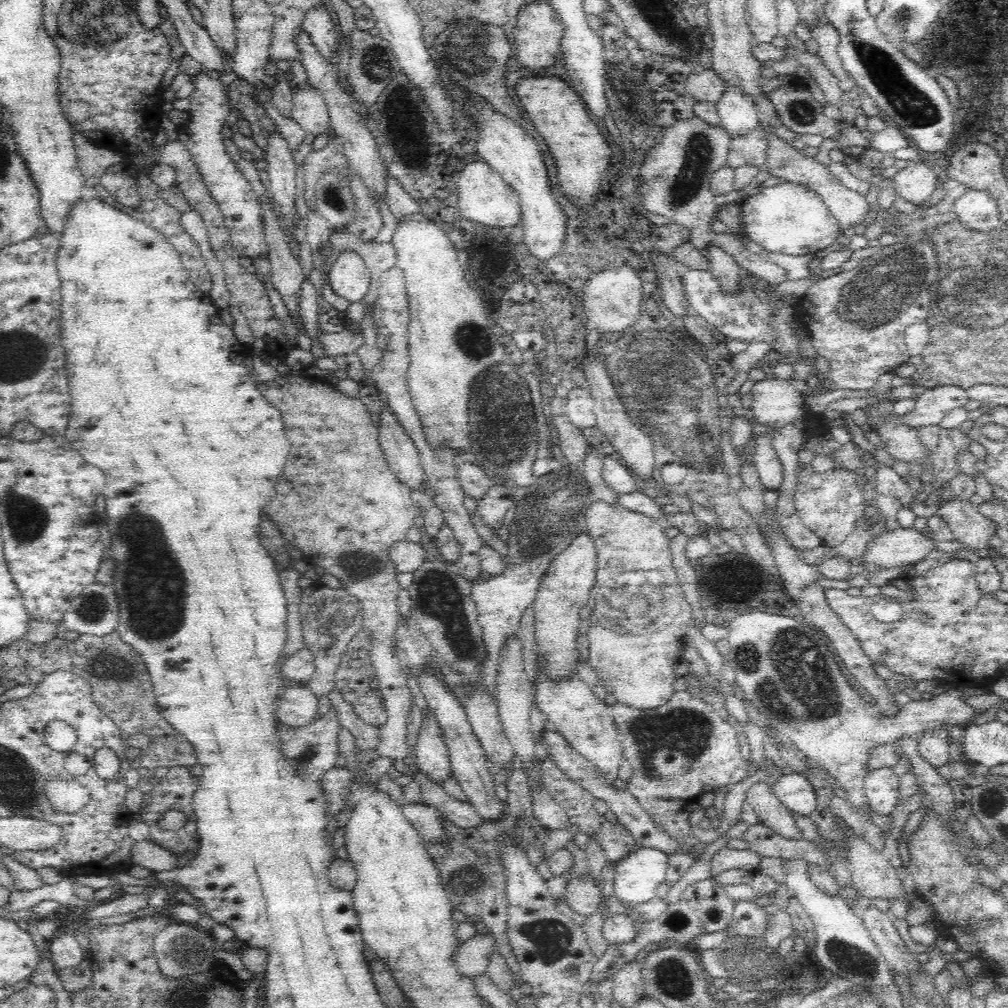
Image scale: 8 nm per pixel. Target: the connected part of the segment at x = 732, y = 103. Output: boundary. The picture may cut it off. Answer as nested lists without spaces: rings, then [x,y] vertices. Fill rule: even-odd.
[[[725,87],[725,93],[715,107],[721,118],[721,127],[731,140],[746,136],[761,124],[754,101],[738,87]]]

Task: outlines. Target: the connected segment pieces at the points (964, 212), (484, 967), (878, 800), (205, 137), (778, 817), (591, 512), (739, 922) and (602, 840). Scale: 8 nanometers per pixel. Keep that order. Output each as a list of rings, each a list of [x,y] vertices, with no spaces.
[[[967,189],[952,205],[956,220],[964,227],[987,232],[1002,227],[996,201],[986,192]]]
[[[489,931],[477,933],[460,943],[454,952],[458,975],[473,980],[486,974],[494,951],[496,951],[496,939]]]
[[[892,767],[872,770],[863,786],[871,810],[882,816],[890,815],[897,805],[898,786],[898,778]]]
[[[206,72],[200,73],[195,76],[195,90],[189,100],[191,107],[186,122],[188,143],[184,143],[184,147],[190,151],[194,163],[202,174],[204,185],[208,187],[208,191],[212,192],[212,196],[224,215],[226,228],[231,232],[233,248],[240,256],[250,259],[267,254],[260,203],[256,199],[256,194],[252,192],[248,179],[238,170],[224,146],[222,128],[232,109],[224,86],[218,79],[208,77]]]
[[[765,780],[754,782],[745,794],[759,822],[775,830],[779,835],[787,839],[800,839],[800,831],[794,823],[792,812],[786,808],[773,793],[771,783]]]
[[[593,501],[585,509],[586,533],[596,543],[599,570],[596,573],[596,588],[622,588],[626,584],[618,582],[624,572],[658,572],[664,574],[664,584],[678,586],[677,570],[674,568],[670,540],[664,533],[662,520],[632,512],[616,504]]]
[[[752,900],[738,901],[735,904],[733,920],[727,927],[728,937],[750,936],[759,940],[766,933],[768,918],[763,906],[754,904]]]
[[[606,820],[594,834],[590,835],[590,838],[591,842],[598,844],[599,850],[604,851],[604,855],[610,863],[620,862],[639,847],[633,836],[622,825],[616,825]]]

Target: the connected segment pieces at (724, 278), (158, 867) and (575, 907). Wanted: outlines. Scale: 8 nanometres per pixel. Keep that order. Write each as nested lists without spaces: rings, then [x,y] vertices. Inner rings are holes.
[[[716,245],[710,246],[705,255],[709,262],[709,273],[719,280],[720,287],[726,293],[734,292],[737,288],[736,282],[741,274],[741,267],[735,257]]]
[[[148,840],[134,843],[130,850],[130,863],[151,871],[172,871],[177,858],[170,851]]]
[[[590,876],[587,880],[571,878],[564,889],[565,901],[574,912],[588,916],[601,904],[600,882]]]

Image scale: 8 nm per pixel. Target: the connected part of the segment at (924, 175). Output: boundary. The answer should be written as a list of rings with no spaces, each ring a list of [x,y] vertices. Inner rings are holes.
[[[920,156],[909,166],[899,170],[893,180],[897,195],[917,206],[931,198],[938,183],[932,166],[922,162]]]

